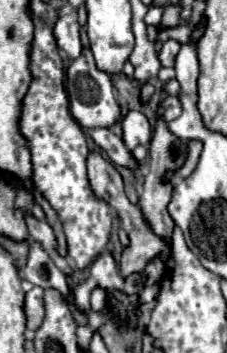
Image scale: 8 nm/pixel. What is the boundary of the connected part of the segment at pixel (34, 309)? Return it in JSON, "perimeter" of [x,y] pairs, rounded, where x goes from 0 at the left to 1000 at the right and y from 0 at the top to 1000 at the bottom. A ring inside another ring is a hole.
{"perimeter":[[[141,813],[115,830],[115,853],[106,853],[106,881],[115,881],[115,926],[141,938],[176,932],[176,915],[194,909],[194,819],[176,813]]]}

